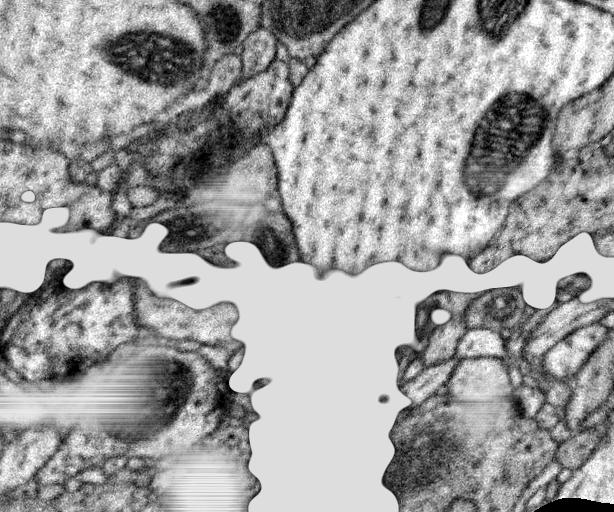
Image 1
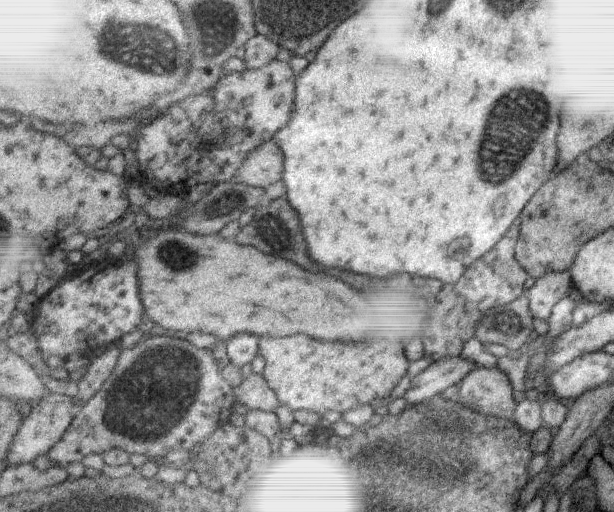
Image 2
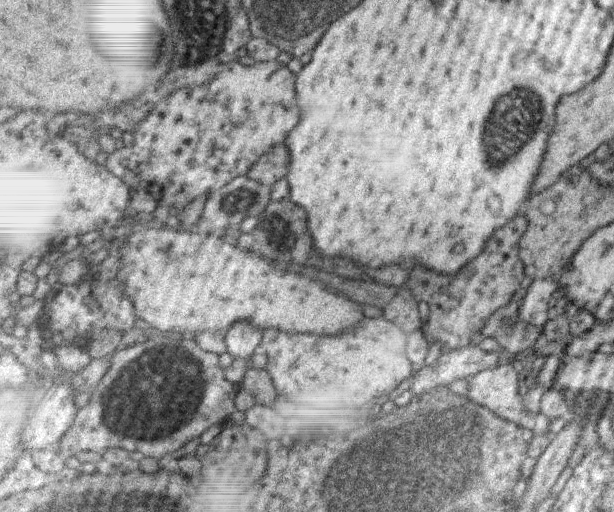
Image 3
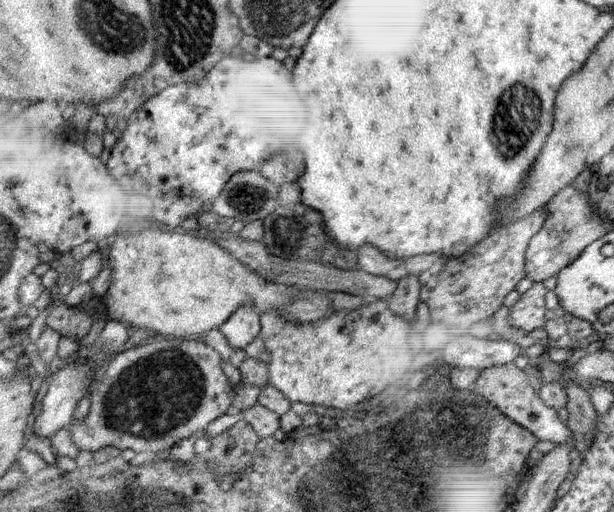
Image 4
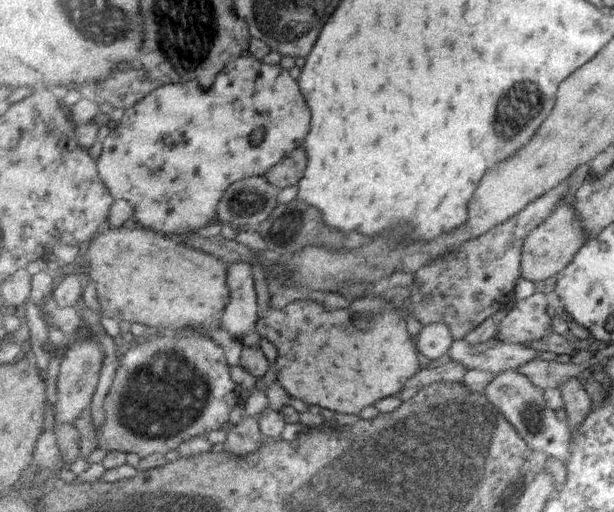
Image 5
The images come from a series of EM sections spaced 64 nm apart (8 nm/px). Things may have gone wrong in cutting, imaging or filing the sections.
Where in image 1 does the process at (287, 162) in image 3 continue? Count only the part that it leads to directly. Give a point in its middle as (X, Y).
(256, 177)

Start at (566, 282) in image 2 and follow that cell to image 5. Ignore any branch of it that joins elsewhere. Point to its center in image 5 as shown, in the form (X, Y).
(529, 320)

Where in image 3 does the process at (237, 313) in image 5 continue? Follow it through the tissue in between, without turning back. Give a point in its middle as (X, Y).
(243, 338)

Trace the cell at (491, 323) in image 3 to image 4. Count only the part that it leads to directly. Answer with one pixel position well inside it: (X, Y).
(502, 325)

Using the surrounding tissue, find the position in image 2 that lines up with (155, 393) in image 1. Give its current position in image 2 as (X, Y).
(161, 387)

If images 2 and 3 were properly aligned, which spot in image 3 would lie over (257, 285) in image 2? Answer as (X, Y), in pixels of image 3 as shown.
(257, 285)

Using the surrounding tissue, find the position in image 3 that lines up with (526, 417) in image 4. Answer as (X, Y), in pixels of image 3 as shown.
(522, 419)

